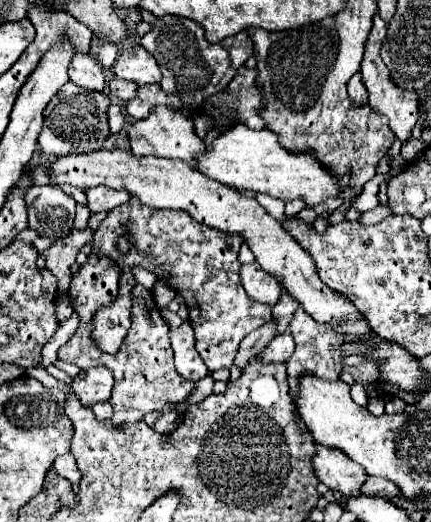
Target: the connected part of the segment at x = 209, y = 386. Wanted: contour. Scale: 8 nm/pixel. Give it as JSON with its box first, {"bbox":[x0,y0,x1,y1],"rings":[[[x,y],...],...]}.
{"bbox":[187,375,215,403],"rings":[[[207,375],[205,379],[201,379],[197,385],[195,385],[195,391],[193,391],[193,395],[187,399],[189,403],[201,403],[205,397],[209,397],[211,393],[213,393],[213,383],[215,383],[215,379],[211,377],[211,375]]]}

